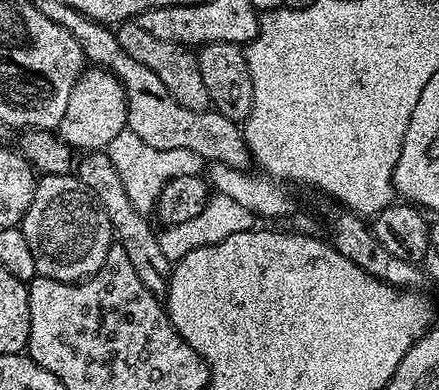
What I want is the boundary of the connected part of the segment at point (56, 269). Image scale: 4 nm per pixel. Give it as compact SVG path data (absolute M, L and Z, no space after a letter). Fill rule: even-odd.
M73 173L43 174L37 179L32 204L24 216L20 229L24 232L24 240L28 240L32 260L36 260L36 275L57 282L80 282L91 278L104 264L112 245L108 216L102 211L93 190L85 186Z

